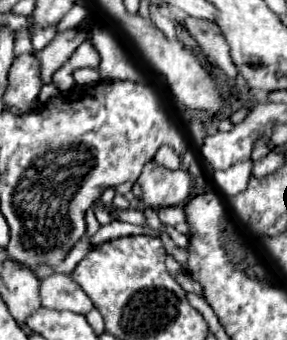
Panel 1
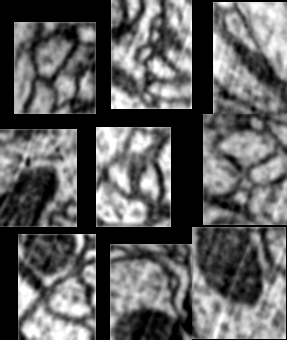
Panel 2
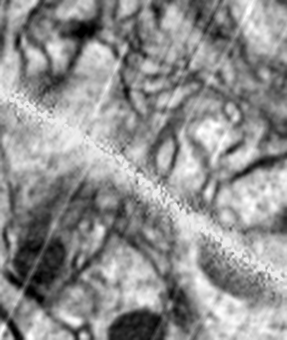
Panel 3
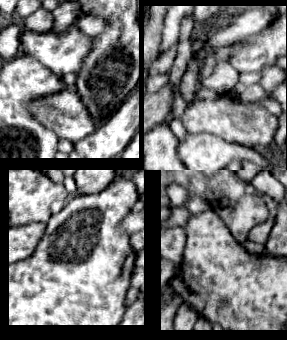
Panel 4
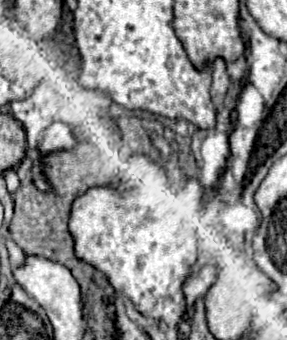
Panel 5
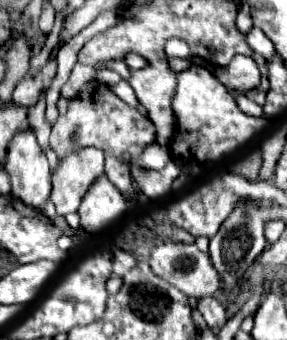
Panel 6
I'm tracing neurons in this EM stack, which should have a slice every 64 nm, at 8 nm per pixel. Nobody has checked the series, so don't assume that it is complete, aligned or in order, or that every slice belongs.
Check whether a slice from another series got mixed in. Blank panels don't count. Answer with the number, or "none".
5

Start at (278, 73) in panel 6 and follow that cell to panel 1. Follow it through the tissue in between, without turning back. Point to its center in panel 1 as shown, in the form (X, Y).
(23, 86)

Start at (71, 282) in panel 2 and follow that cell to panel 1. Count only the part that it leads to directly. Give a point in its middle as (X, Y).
(58, 293)

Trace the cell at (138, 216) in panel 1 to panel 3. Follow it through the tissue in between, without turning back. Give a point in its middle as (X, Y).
(153, 236)

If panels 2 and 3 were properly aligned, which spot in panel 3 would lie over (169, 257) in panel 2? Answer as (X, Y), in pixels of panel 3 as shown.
(157, 245)

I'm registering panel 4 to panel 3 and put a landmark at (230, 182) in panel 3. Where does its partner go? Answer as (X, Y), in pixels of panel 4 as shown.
(52, 180)

